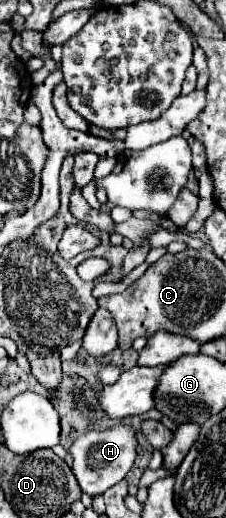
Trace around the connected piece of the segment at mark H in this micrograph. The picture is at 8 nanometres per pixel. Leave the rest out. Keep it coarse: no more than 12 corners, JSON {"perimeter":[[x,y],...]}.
{"perimeter":[[126,423],[88,431],[70,445],[72,471],[88,495],[104,493],[134,465]]}

